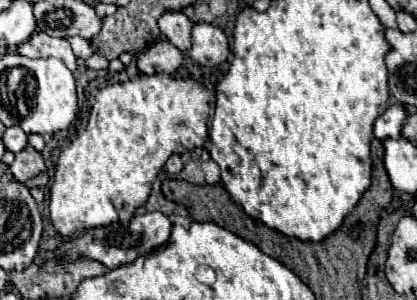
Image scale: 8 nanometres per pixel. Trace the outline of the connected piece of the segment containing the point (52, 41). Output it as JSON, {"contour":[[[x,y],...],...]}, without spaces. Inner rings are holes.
{"contour":[[[33,33],[25,43],[17,45],[17,53],[25,57],[57,57],[61,59],[71,71],[77,69],[77,59],[71,51],[71,45],[67,39],[57,39],[47,33]]]}

